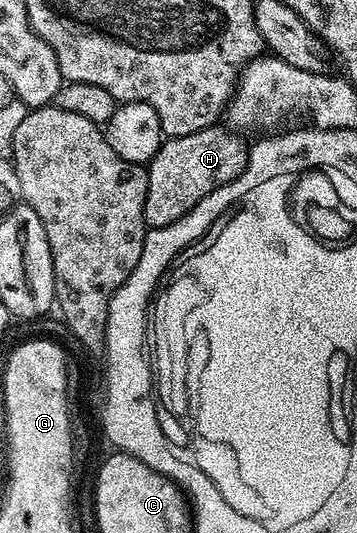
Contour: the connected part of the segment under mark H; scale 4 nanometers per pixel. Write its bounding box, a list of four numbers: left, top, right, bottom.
[146,124,249,227]

